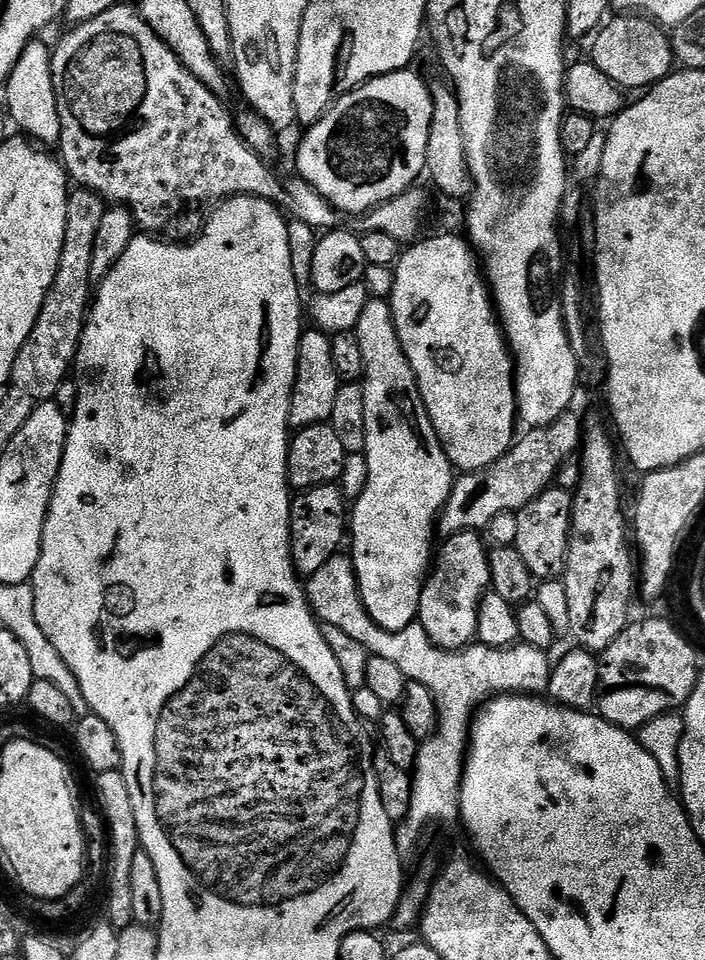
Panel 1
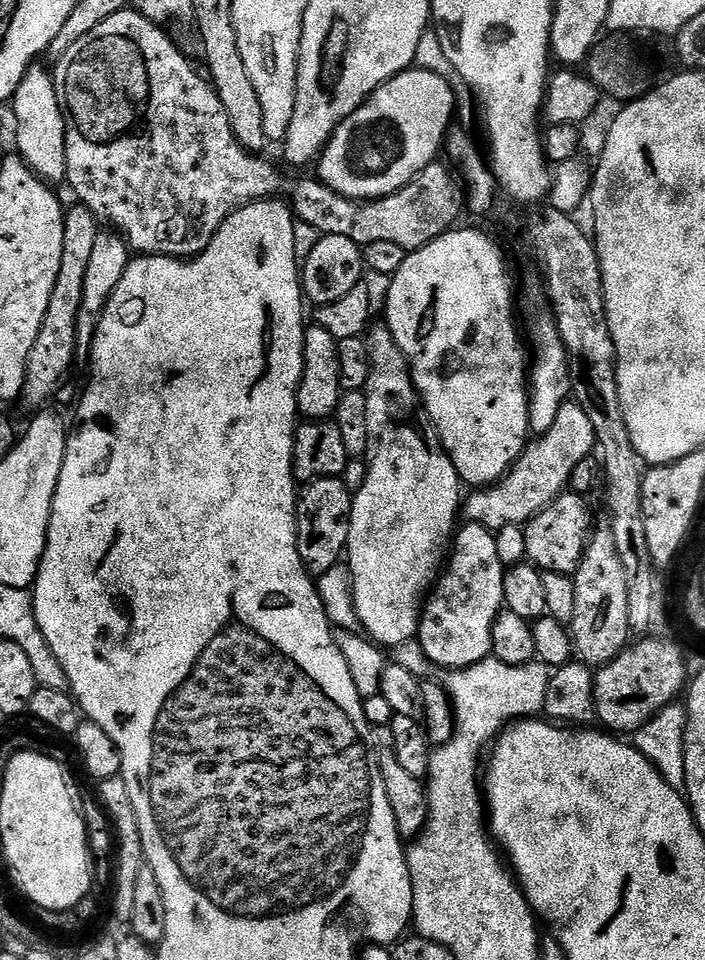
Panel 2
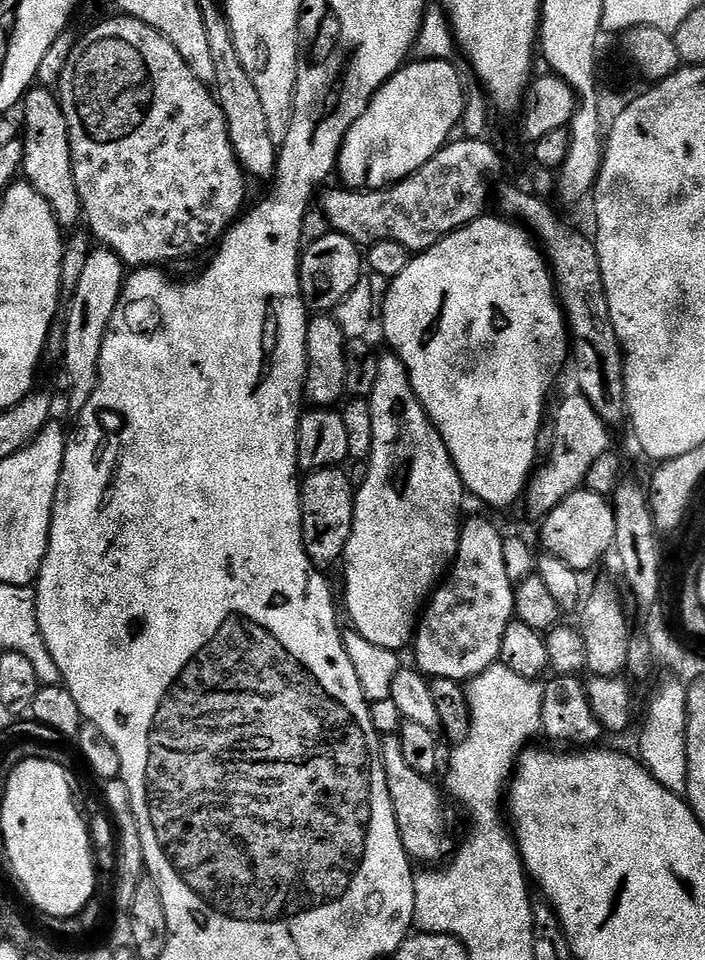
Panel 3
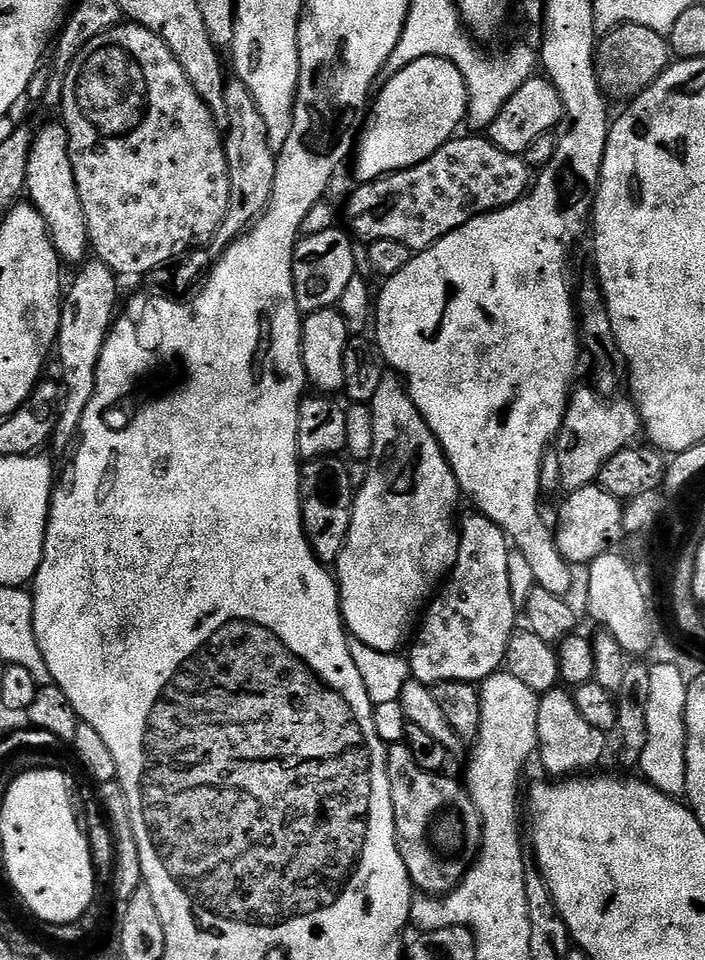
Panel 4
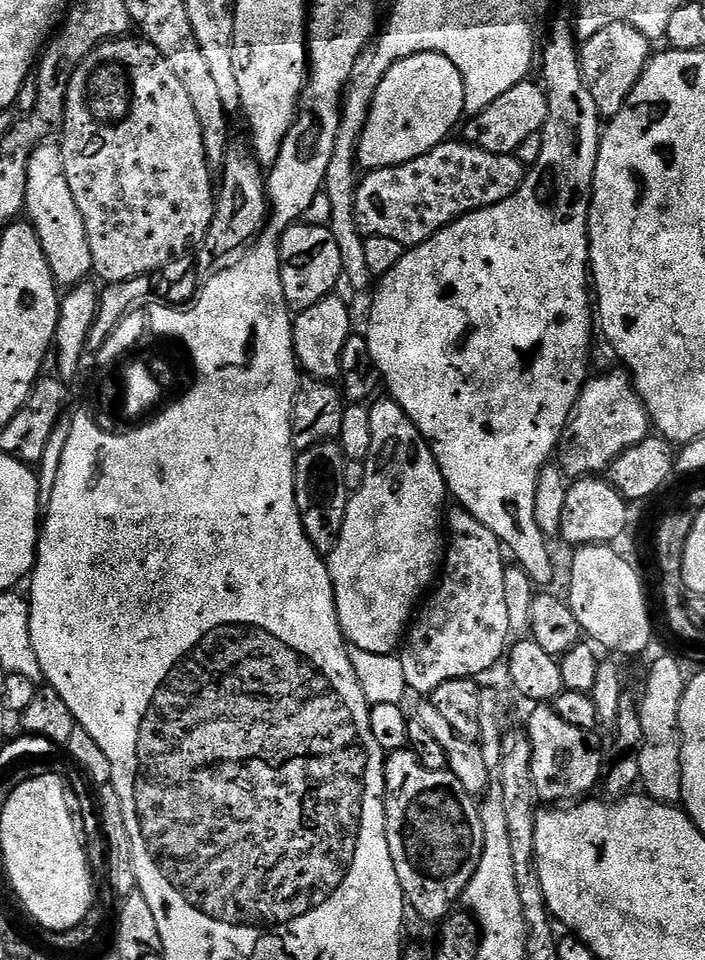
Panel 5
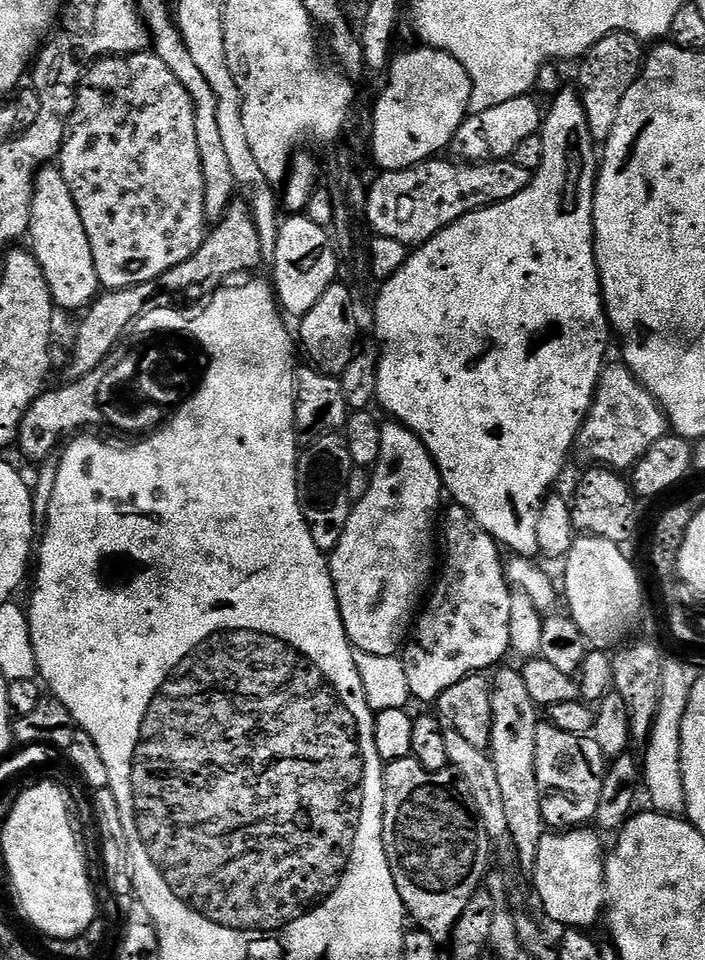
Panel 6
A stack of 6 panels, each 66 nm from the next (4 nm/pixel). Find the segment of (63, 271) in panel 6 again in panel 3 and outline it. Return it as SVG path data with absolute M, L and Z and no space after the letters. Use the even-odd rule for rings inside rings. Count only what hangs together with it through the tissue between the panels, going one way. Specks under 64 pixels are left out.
M33 86L22 101L24 108L24 128L22 124L22 143L24 162L22 176L27 183L42 194L50 206L61 229L67 230L71 224L80 224L82 213L78 186L74 186L74 166L70 158L70 138L66 118L60 109L60 102L55 91L47 87Z

